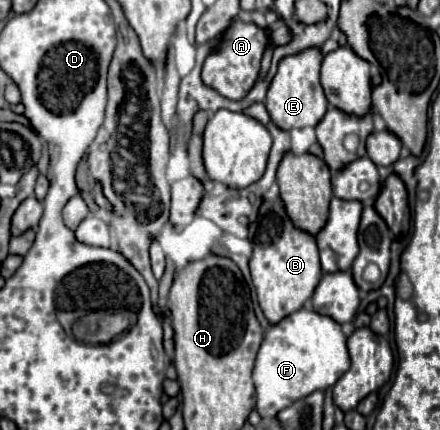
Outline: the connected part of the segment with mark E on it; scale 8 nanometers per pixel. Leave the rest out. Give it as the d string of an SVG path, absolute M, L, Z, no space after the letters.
M306 49L304 53L298 53L280 61L278 73L274 75L266 95L266 109L278 129L290 131L290 129L316 127L326 115L328 101L324 97L320 77L318 77L320 63L322 63L320 49Z

